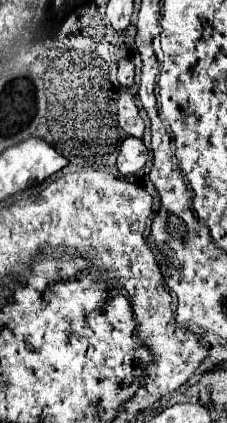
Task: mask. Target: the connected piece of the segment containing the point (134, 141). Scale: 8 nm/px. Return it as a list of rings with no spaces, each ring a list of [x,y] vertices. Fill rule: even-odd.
[[[127,137],[121,145],[121,151],[117,155],[117,169],[121,175],[131,175],[143,169],[147,161],[147,147],[137,137]]]

